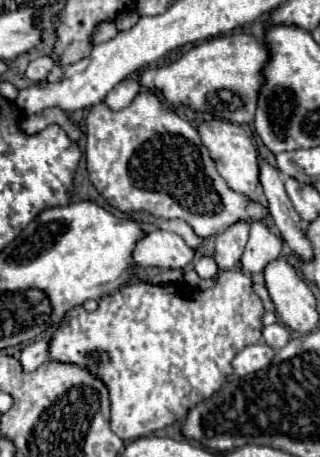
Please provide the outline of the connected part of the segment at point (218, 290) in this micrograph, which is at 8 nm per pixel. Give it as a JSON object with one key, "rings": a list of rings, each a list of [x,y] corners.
{"rings":[[[230,269],[230,271],[222,271],[220,277],[216,279],[216,287],[212,289],[206,289],[206,291],[196,291],[192,289],[192,295],[190,293],[184,293],[180,287],[174,287],[174,285],[150,285],[150,283],[144,283],[140,281],[138,285],[136,283],[130,283],[130,285],[124,285],[120,291],[108,295],[108,297],[102,297],[100,299],[100,305],[96,311],[88,313],[84,307],[74,307],[72,311],[66,313],[66,319],[62,319],[58,331],[56,331],[56,337],[52,337],[52,343],[50,343],[50,357],[60,361],[60,363],[76,363],[80,367],[86,367],[88,371],[92,371],[94,375],[98,375],[108,391],[110,391],[110,401],[112,401],[112,417],[110,417],[110,429],[124,441],[132,441],[132,439],[138,439],[138,437],[144,437],[148,433],[154,433],[158,429],[164,429],[172,423],[176,423],[178,419],[182,419],[188,409],[196,407],[200,401],[212,397],[220,387],[222,383],[232,375],[232,357],[248,347],[248,345],[254,345],[258,341],[262,341],[262,315],[264,315],[264,307],[262,307],[262,301],[260,297],[252,291],[252,279],[246,277],[240,269]]]}

